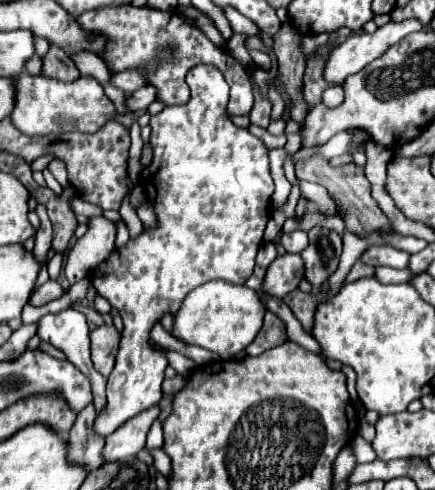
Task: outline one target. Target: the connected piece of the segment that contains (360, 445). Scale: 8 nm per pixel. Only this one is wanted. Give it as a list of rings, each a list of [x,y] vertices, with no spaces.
[[[357,436],[353,441],[352,447],[358,464],[368,463],[376,460],[377,456],[372,448],[371,443],[367,442],[361,436]]]

